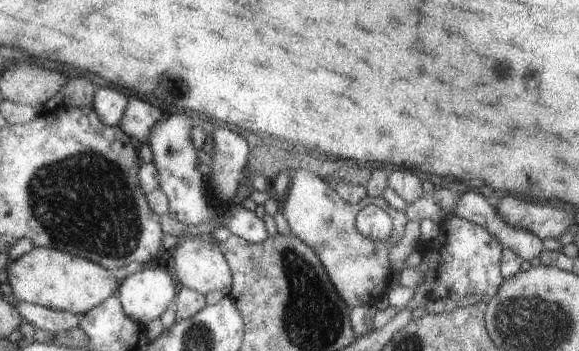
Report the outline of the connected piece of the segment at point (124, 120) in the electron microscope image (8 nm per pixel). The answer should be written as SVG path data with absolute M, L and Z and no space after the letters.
M129 99L119 120L118 128L141 144L145 143L149 130L159 121L157 107L141 99Z

